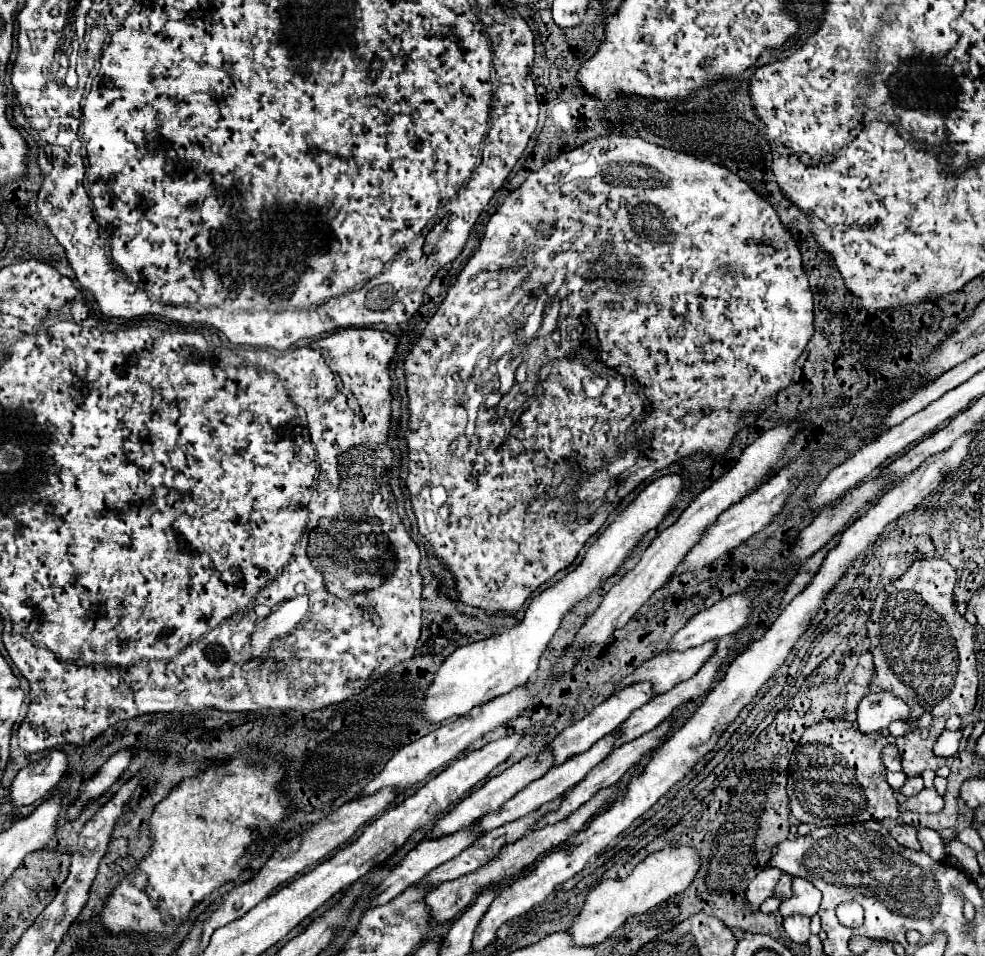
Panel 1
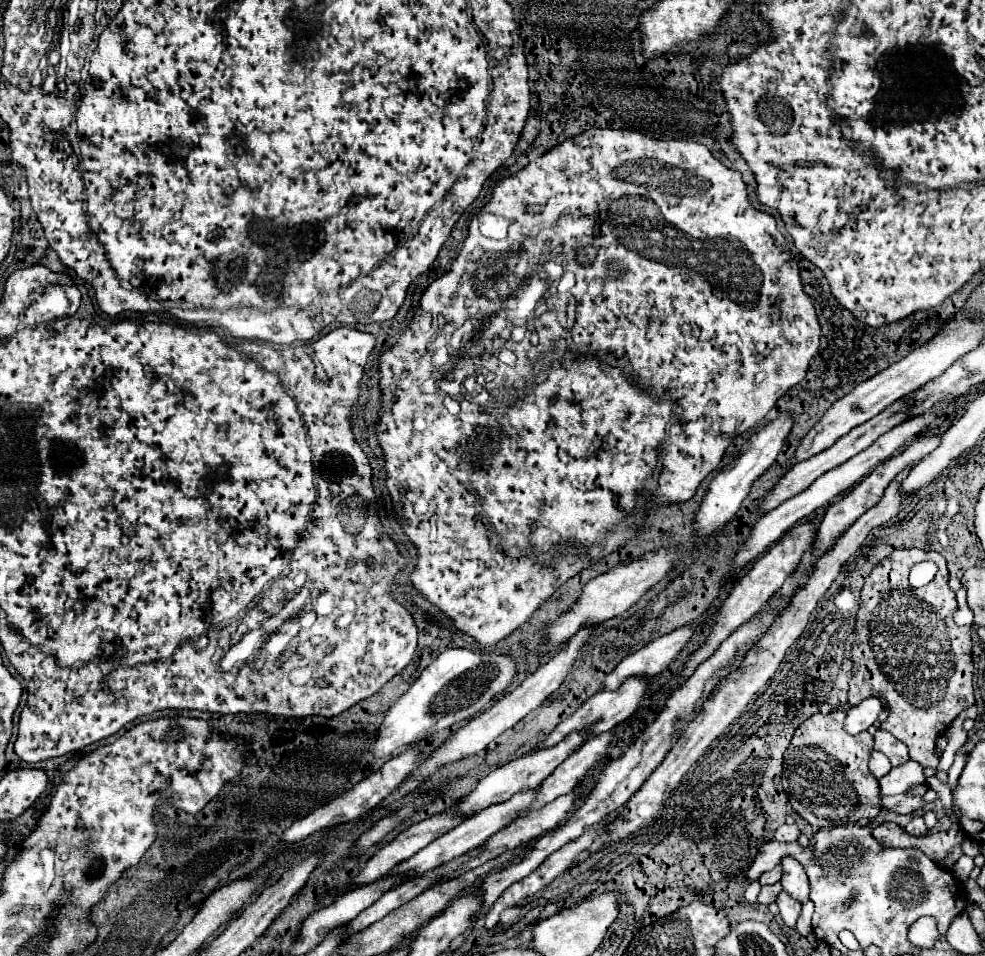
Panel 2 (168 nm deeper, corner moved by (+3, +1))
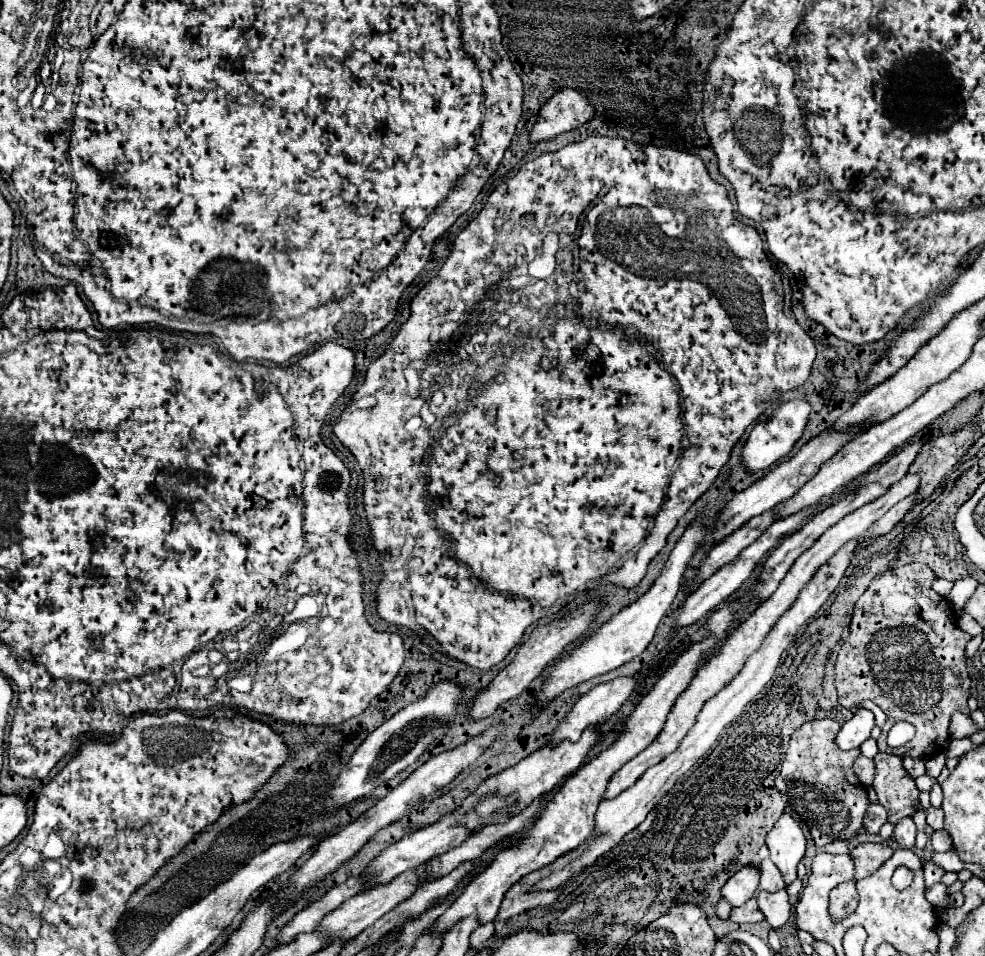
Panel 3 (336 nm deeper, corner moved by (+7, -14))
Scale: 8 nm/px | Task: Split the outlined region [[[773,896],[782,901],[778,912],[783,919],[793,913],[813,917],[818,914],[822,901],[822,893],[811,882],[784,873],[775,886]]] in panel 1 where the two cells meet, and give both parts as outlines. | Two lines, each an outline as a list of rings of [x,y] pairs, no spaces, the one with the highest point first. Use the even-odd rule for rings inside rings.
[[[781,874],[777,886],[775,886],[774,894],[775,898],[779,898],[780,901],[789,900],[793,897],[792,892],[792,875]]]
[[[792,876],[793,897],[784,900],[779,906],[782,918],[788,918],[793,913],[813,917],[818,914],[822,901],[822,893],[811,882],[799,876]]]

